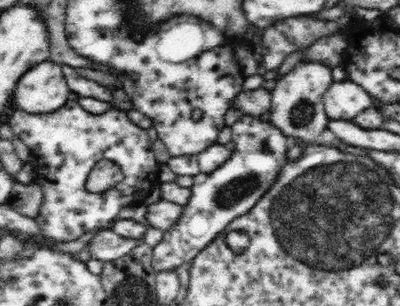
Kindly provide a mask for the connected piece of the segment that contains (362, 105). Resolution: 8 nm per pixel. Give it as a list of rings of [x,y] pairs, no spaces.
[[[351,81],[333,82],[323,97],[326,114],[332,120],[352,120],[372,106],[366,90]]]

